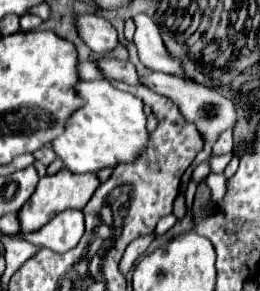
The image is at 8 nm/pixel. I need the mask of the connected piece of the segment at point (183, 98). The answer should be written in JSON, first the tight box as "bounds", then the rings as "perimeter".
{"bounds":[140,72,236,193],"perimeter":[[[150,72],[146,76],[140,76],[140,84],[154,90],[156,94],[162,94],[166,98],[172,98],[172,102],[176,102],[176,106],[180,108],[180,112],[184,114],[184,118],[188,118],[188,122],[192,122],[202,138],[204,138],[204,150],[196,156],[194,162],[188,167],[186,172],[181,178],[180,193],[185,193],[188,183],[191,179],[192,172],[202,162],[208,158],[208,150],[212,148],[212,142],[216,142],[218,134],[222,130],[230,130],[232,128],[232,122],[236,122],[236,106],[234,102],[228,102],[226,98],[226,112],[224,112],[224,98],[220,98],[220,94],[216,94],[214,90],[208,90],[206,86],[200,86],[198,82],[192,82],[192,80],[184,80],[184,78],[172,78],[168,74],[156,74],[156,72]]]}

